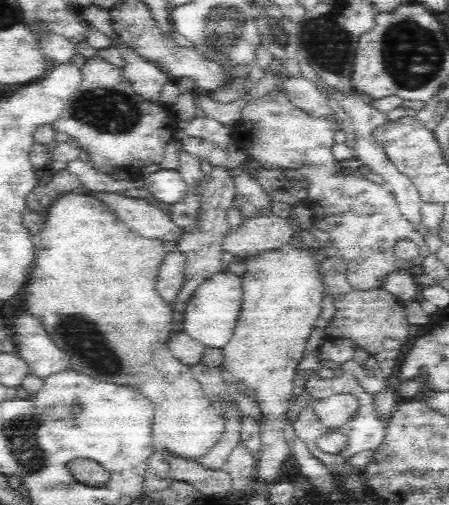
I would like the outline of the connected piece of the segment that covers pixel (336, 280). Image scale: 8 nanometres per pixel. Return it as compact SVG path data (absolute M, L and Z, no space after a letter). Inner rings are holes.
M335 255L323 266L327 274L328 294L333 296L336 311L326 326L327 339L347 338L353 340L359 348L367 350L379 363L379 371L389 381L393 380L395 364L399 355L406 352L412 337L409 333L408 318L403 302L390 294L388 290L377 287L366 291L355 290L346 277L347 263Z

